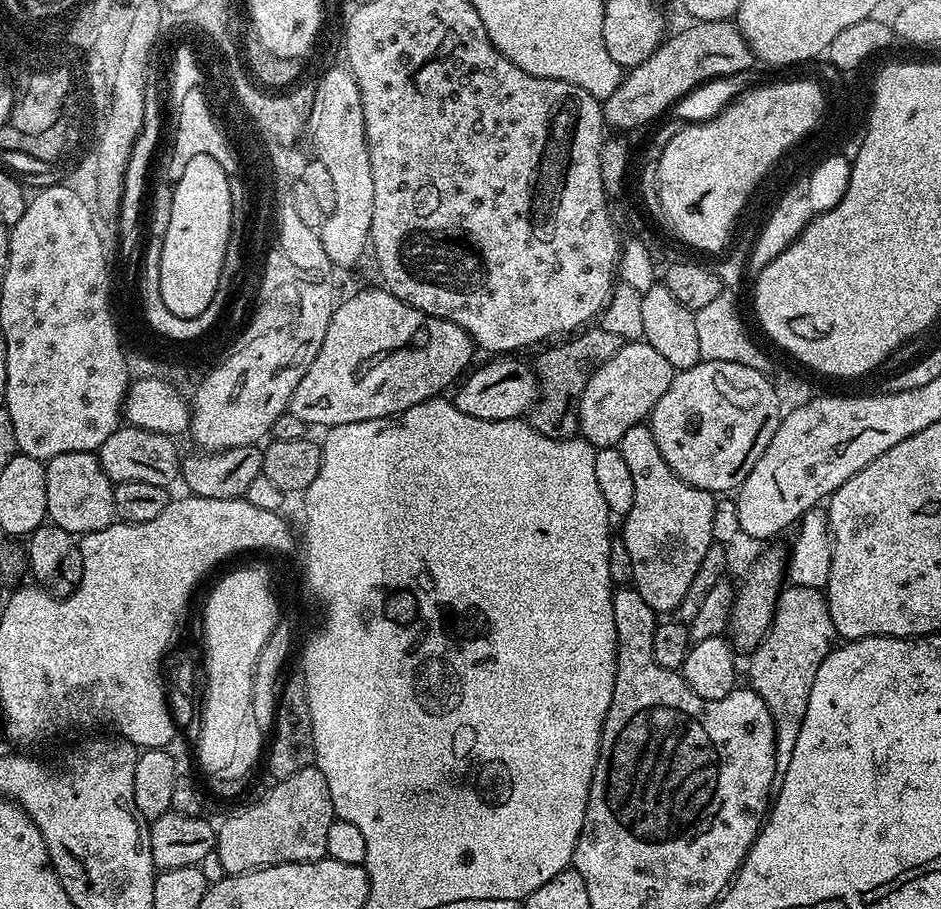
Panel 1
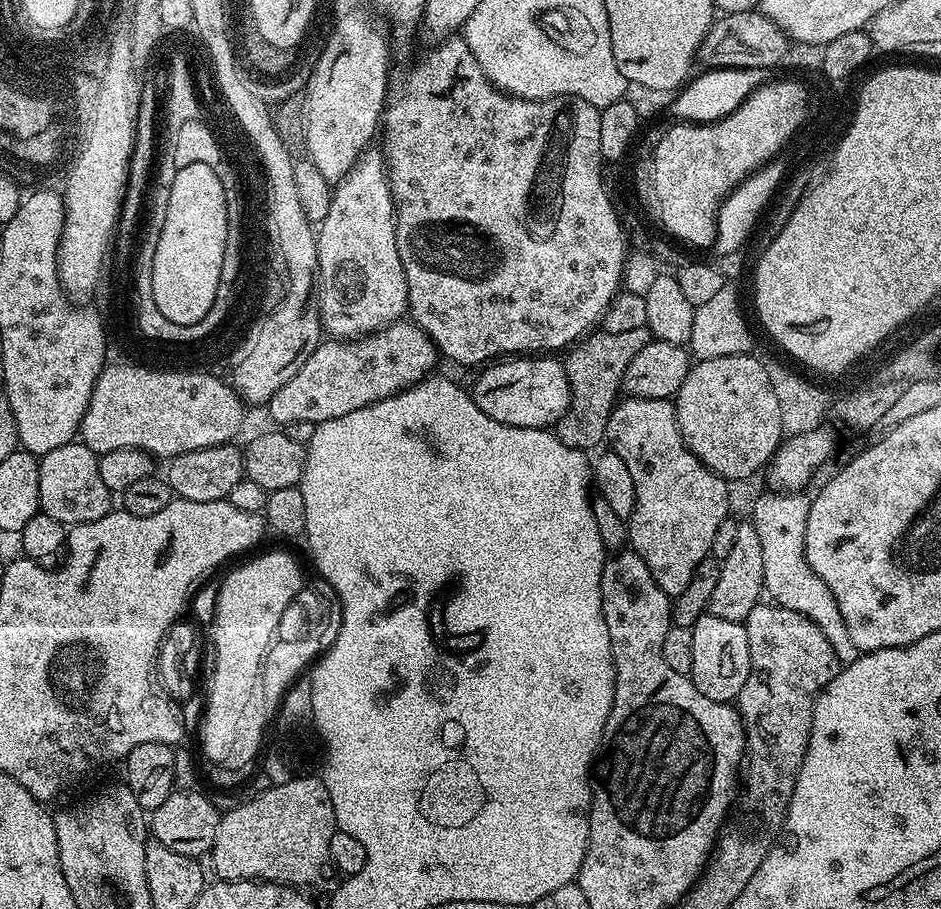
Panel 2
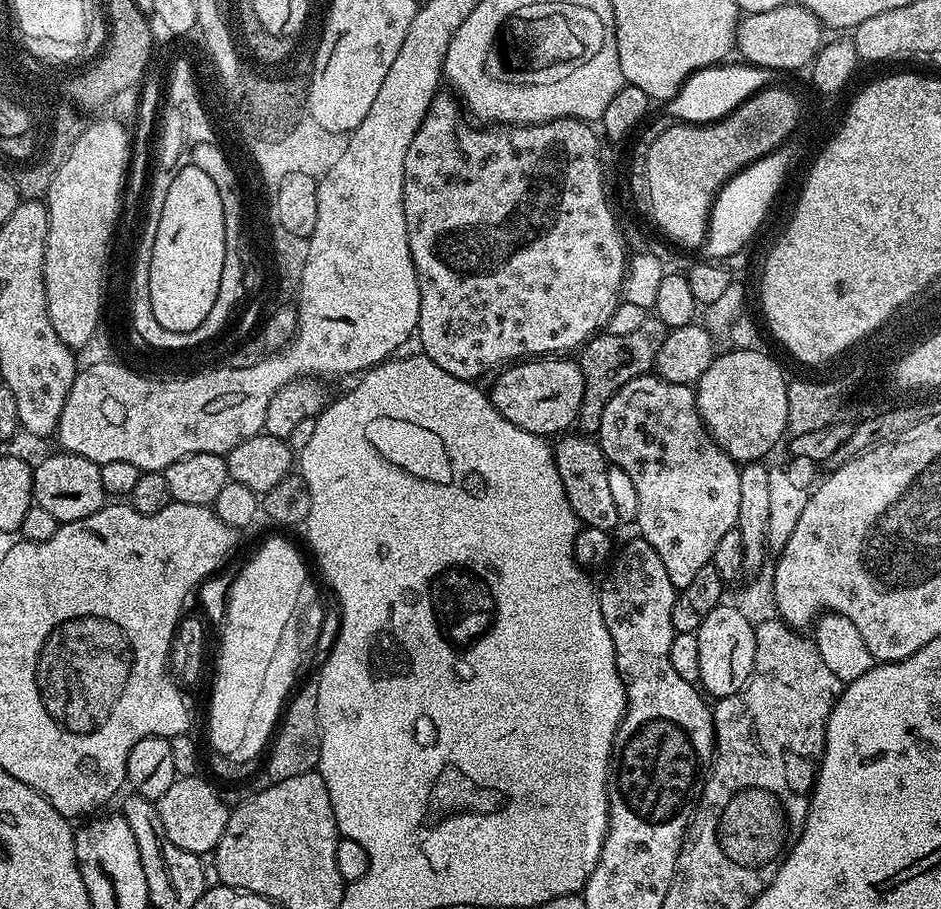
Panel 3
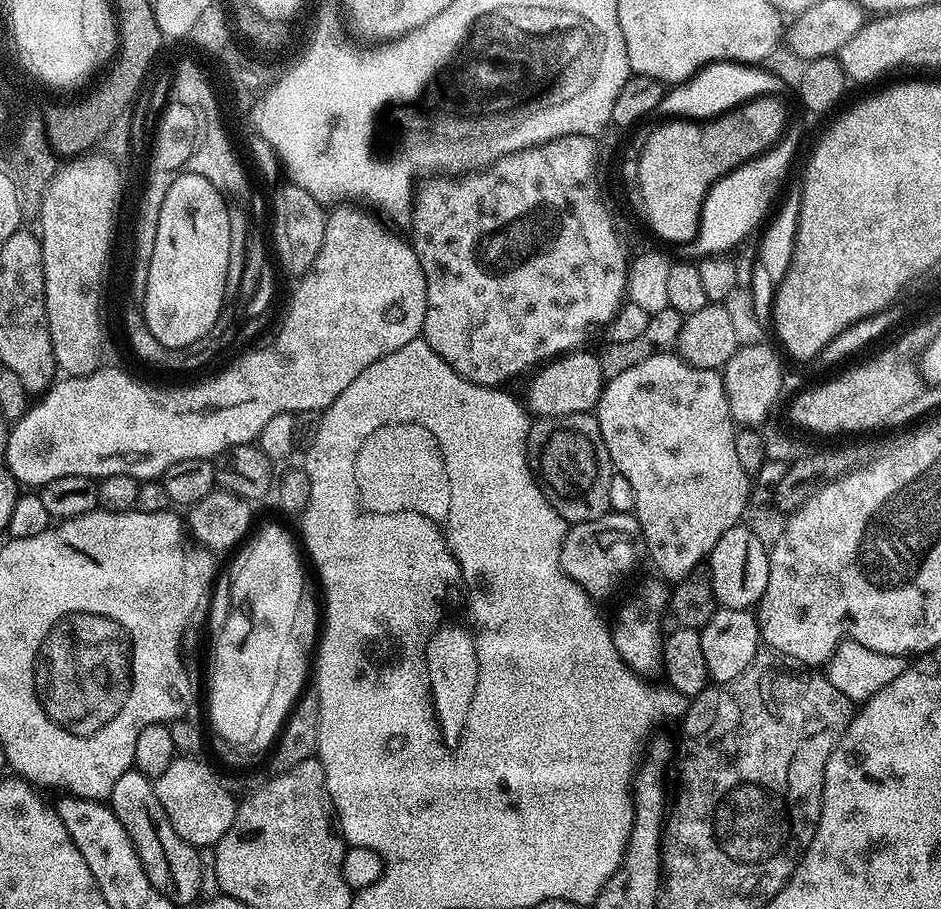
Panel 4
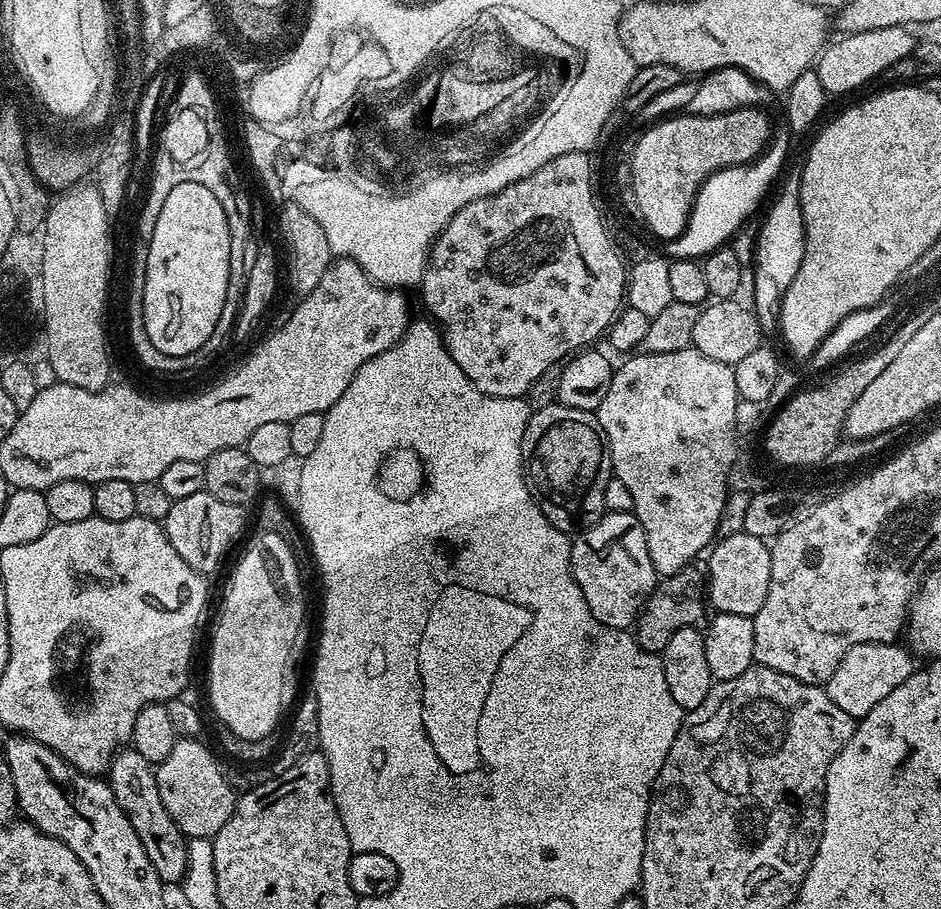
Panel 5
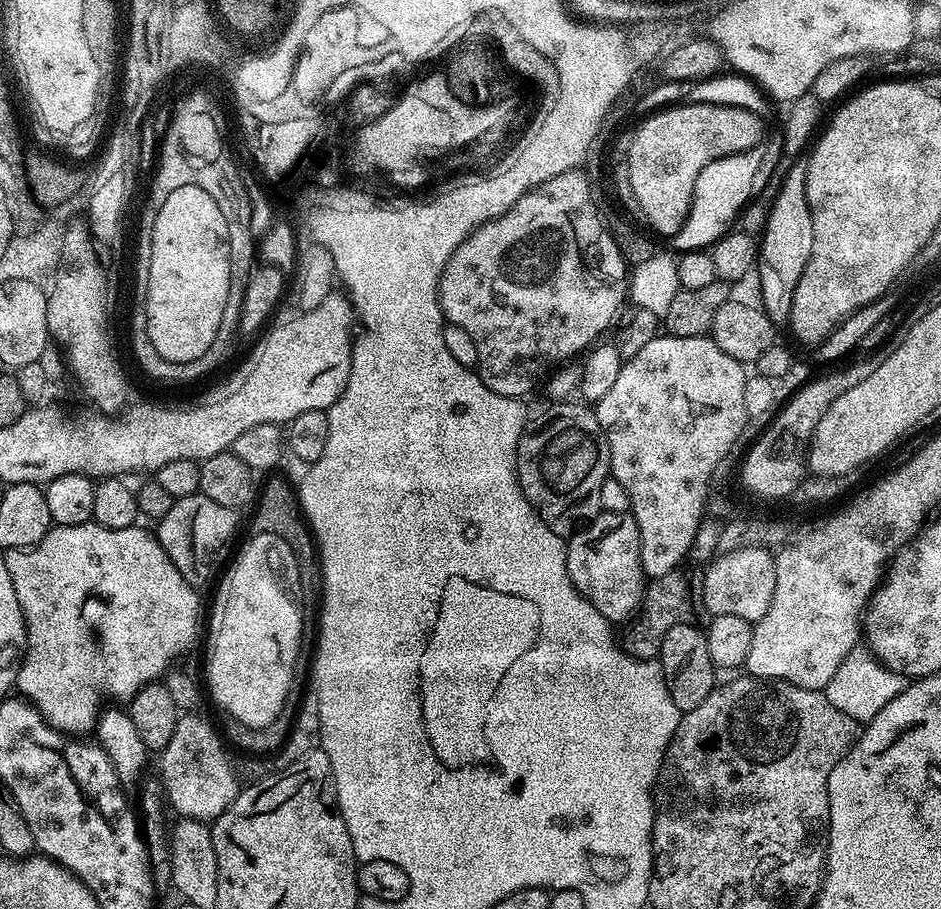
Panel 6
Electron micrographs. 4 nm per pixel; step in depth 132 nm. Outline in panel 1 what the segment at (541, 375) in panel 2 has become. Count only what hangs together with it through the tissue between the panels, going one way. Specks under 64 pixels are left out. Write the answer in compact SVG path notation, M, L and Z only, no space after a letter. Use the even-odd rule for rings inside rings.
M492 358L481 368L473 367L455 389L456 408L462 410L462 414L470 414L470 418L479 420L521 419L538 399L538 381L529 365L527 368L522 361L512 359L516 358Z

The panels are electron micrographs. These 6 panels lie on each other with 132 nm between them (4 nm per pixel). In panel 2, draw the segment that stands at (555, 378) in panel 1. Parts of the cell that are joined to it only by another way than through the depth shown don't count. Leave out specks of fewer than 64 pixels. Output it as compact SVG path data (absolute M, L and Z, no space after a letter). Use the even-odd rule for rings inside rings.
M647 327L629 330L627 334L596 331L593 331L587 338L581 339L567 353L567 355L569 354L568 360L563 361L572 391L572 404L568 408L568 413L554 426L556 437L562 443L581 450L596 447L599 449L601 447L599 444L605 443L608 434L608 419L621 395L626 370L630 366L630 362L634 362L638 350L642 350L642 346L646 346L654 338Z

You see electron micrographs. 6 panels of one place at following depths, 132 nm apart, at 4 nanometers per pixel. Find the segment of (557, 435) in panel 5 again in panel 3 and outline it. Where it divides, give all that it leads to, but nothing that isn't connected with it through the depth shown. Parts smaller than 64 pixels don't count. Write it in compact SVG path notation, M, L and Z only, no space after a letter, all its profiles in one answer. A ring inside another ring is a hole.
M564 434L555 441L552 457L558 470L558 478L562 482L562 490L570 504L570 510L576 513L577 521L589 528L597 528L606 533L621 523L618 510L610 495L610 486L606 474L610 467L604 459L604 452L599 443L588 434Z

